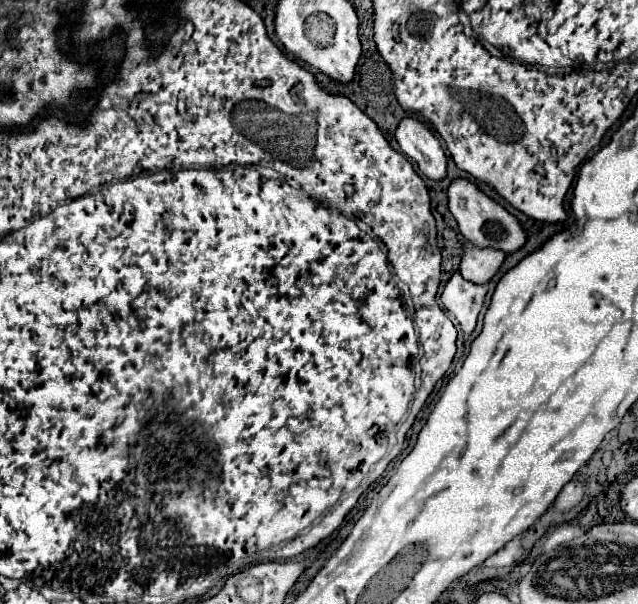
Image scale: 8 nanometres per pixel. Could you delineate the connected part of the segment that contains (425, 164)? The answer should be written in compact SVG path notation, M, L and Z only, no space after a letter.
M405 117L397 127L397 143L401 151L417 163L421 175L431 181L443 181L447 177L447 157L433 131L417 117Z

